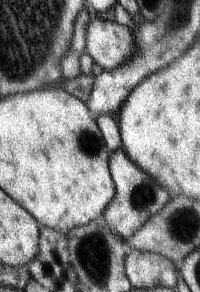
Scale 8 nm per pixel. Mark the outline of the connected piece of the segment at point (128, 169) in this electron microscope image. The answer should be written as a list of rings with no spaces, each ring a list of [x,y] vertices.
[[[121,148],[110,152],[108,164],[114,181],[115,197],[106,205],[101,216],[109,231],[126,242],[153,214],[159,213],[171,197],[166,189],[155,184],[153,179],[135,166]]]

